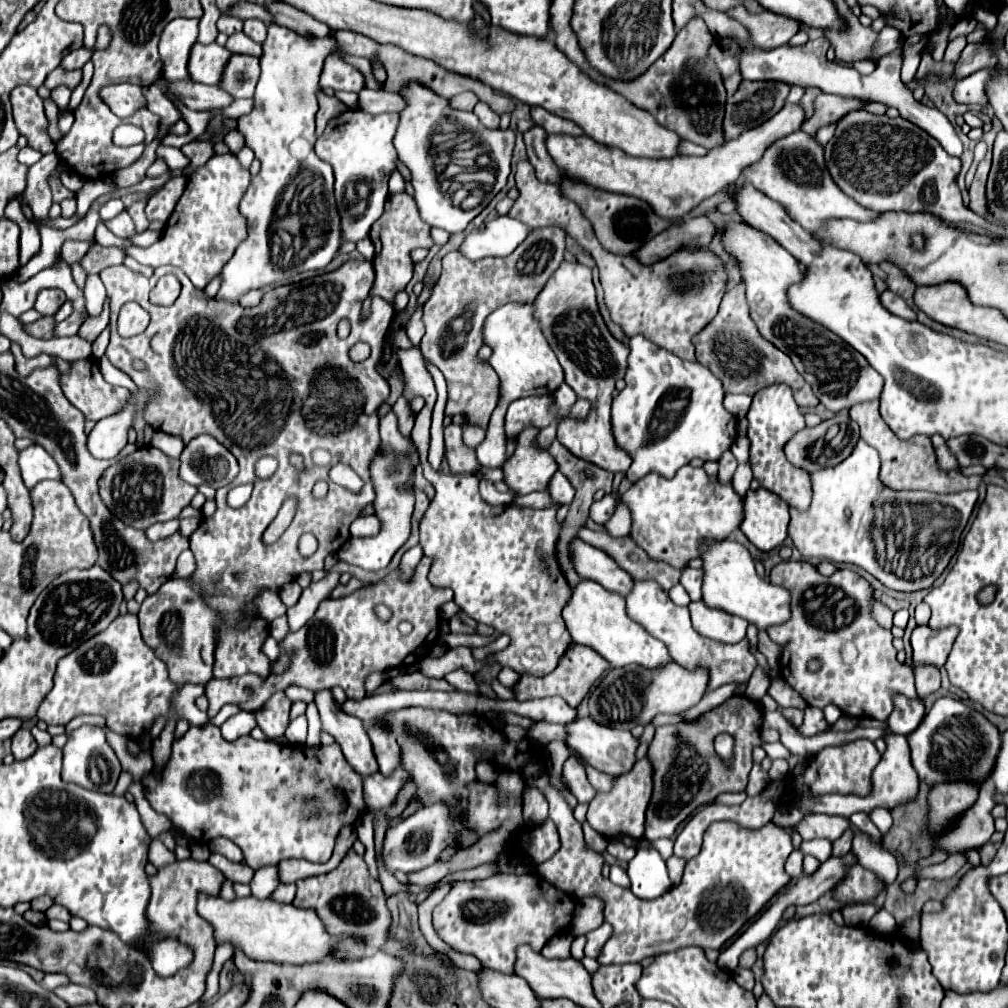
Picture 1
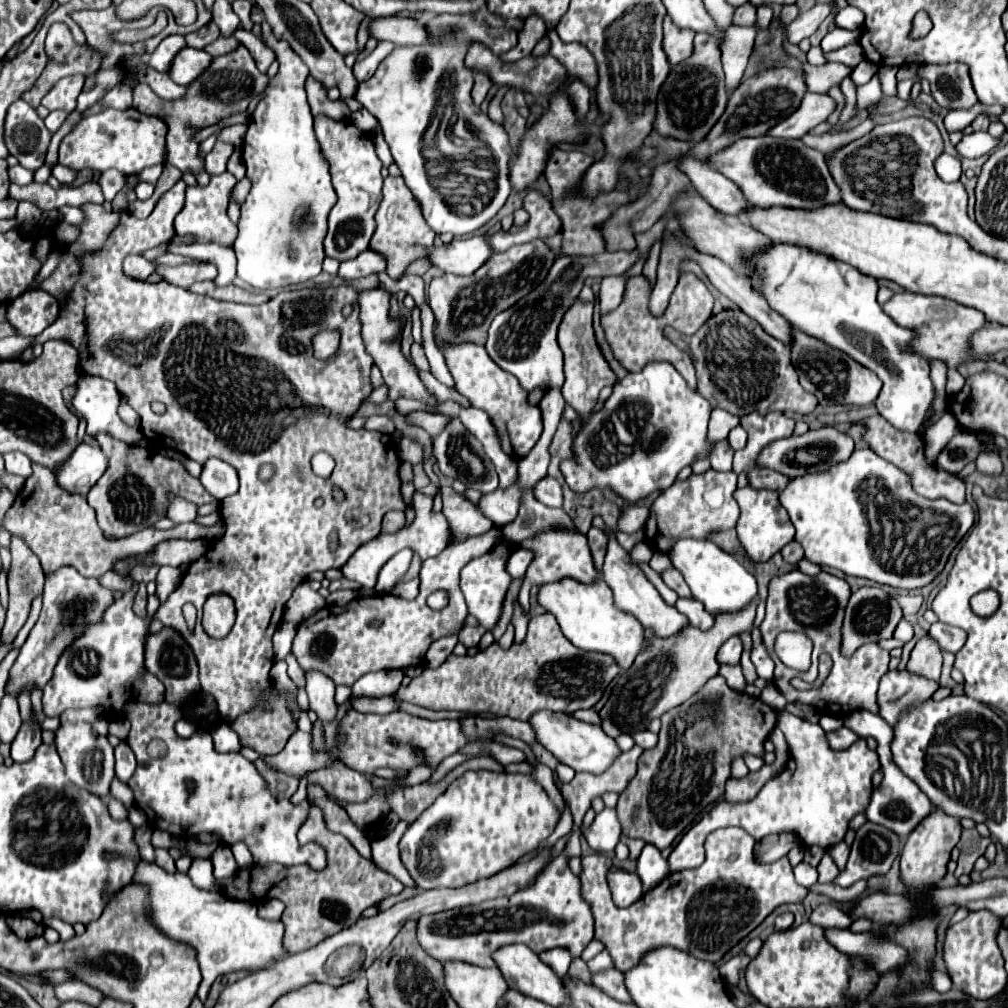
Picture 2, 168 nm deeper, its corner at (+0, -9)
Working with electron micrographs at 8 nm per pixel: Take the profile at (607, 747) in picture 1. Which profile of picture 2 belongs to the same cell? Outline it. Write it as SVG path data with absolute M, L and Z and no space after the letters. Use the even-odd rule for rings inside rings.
M543 710L535 716L529 718L529 724L535 730L535 740L547 748L561 764L571 766L575 772L589 772L589 774L601 774L605 772L613 760L621 754L621 750L617 748L615 740L609 738L601 726L595 724L587 724L581 722L577 718L573 718L571 714L559 714L559 712L551 712L551 710Z

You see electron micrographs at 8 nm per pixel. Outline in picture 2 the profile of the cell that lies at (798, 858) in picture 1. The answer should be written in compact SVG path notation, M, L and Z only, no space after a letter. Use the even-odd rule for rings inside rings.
M801 862L801 864L797 864L793 870L795 870L795 880L797 880L801 886L809 888L809 886L813 886L813 884L817 882L817 868L815 868L815 866L811 866L811 864L807 864L807 862Z

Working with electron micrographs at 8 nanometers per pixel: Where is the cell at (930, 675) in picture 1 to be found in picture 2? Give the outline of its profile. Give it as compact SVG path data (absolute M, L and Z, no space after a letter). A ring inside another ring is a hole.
M923 636L911 652L907 670L921 674L925 678L931 678L931 680L939 680L941 664L943 664L943 658L941 658L939 644L931 636Z

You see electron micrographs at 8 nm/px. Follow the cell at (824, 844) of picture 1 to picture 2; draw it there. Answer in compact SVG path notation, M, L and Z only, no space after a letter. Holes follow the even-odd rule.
M825 852L825 856L821 858L817 870L819 870L819 882L833 882L833 880L837 878L837 874L839 874L833 858L831 858L827 852Z

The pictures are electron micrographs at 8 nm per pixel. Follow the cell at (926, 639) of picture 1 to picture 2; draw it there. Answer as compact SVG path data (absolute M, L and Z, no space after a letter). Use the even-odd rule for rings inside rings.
M935 622L929 630L929 636L935 638L941 646L941 650L945 652L959 652L963 646L965 646L965 640L967 640L967 632L961 630L961 628L955 628L955 626L947 626L943 622Z

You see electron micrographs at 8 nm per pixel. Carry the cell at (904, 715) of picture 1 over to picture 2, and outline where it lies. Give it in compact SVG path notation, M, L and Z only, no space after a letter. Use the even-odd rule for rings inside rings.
M889 670L879 684L879 714L893 726L909 704L931 698L937 688L937 682L909 670Z

